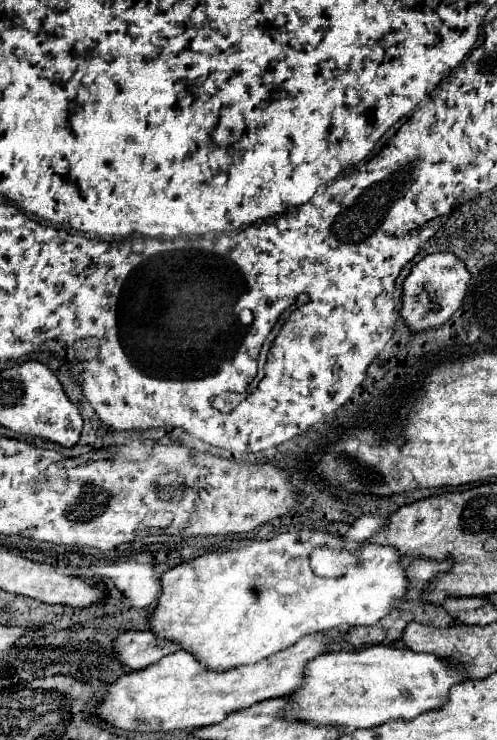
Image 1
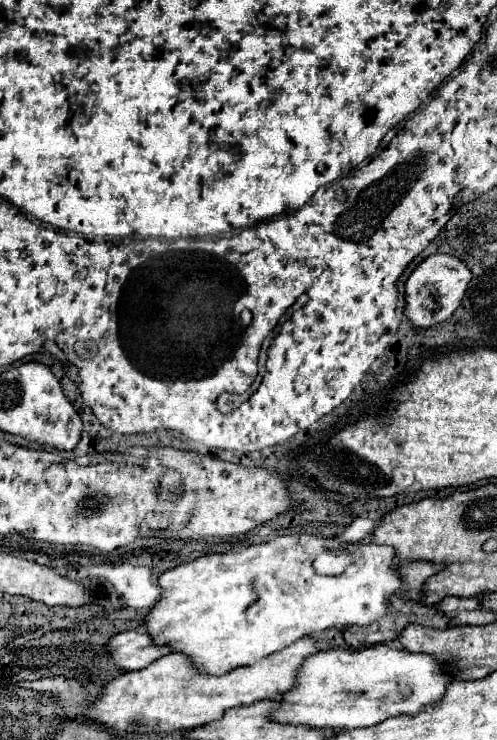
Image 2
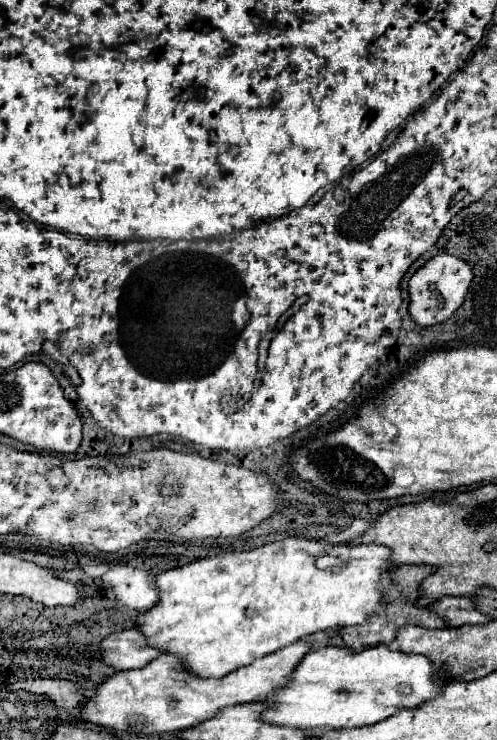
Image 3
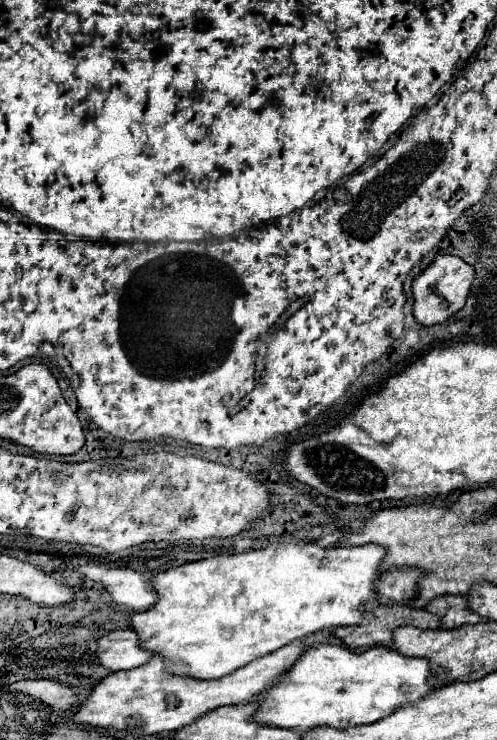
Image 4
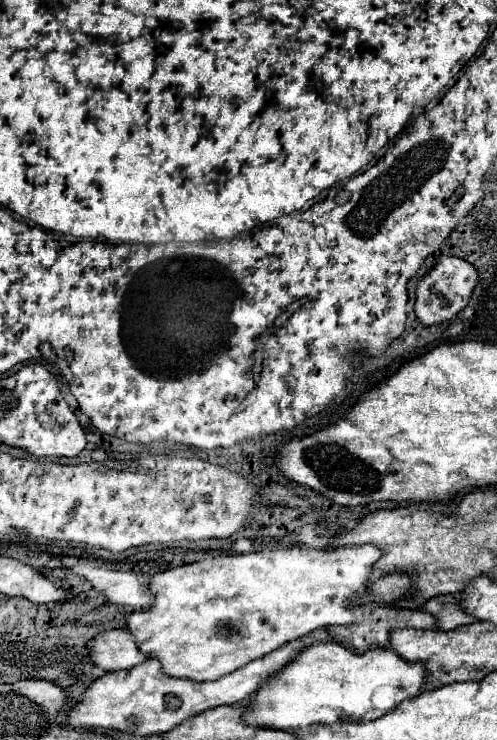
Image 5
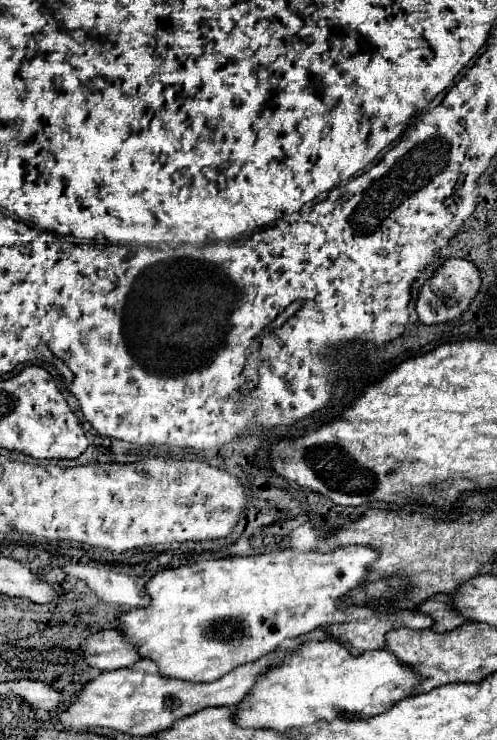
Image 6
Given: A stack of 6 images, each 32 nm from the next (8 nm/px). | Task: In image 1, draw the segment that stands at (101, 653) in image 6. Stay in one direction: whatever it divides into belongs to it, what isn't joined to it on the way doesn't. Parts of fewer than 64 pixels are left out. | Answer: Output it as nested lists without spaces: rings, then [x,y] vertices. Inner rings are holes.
[[[124,632],[114,640],[116,658],[132,670],[142,670],[176,650],[180,648],[174,642],[160,640],[152,632]]]

